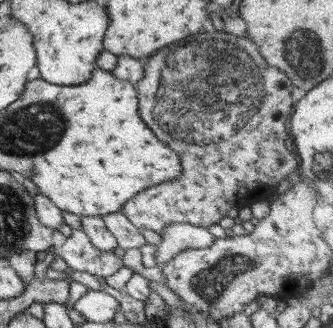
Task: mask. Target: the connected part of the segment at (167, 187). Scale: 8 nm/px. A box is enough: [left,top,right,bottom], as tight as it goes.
[121,31,299,235]

